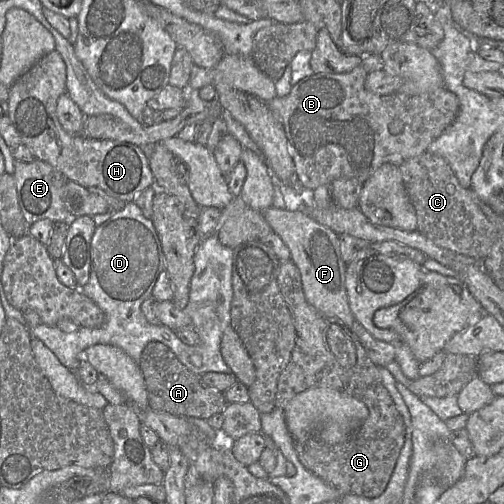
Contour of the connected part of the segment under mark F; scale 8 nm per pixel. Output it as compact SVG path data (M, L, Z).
M271 206L262 215L290 250L291 261L300 272L306 301L321 313L339 318L350 328L356 319L348 304L345 287L347 263L340 253L338 234L315 221L306 211L290 211Z

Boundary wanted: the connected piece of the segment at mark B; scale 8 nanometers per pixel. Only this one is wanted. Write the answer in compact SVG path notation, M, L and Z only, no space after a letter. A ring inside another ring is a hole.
M361 65L347 73L313 73L294 84L286 96L275 96L266 102L283 125L296 181L303 189L314 191L319 186L331 185L338 178L355 178L364 183L385 163L399 166L426 152L430 144L454 122L459 112L457 96L445 88L419 95L397 92L378 95L365 88L367 76L368 72ZM394 120L400 120L404 125L403 131L397 135L389 131Z

